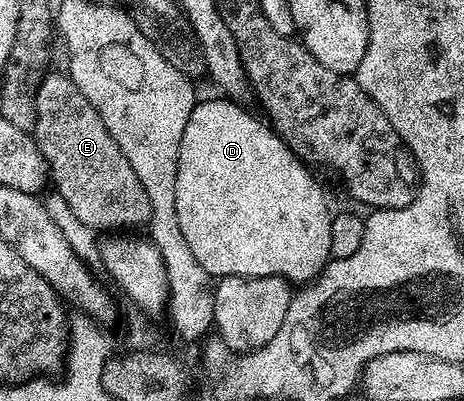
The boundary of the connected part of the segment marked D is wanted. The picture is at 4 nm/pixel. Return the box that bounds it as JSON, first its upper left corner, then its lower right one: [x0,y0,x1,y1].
[176,95,332,283]

